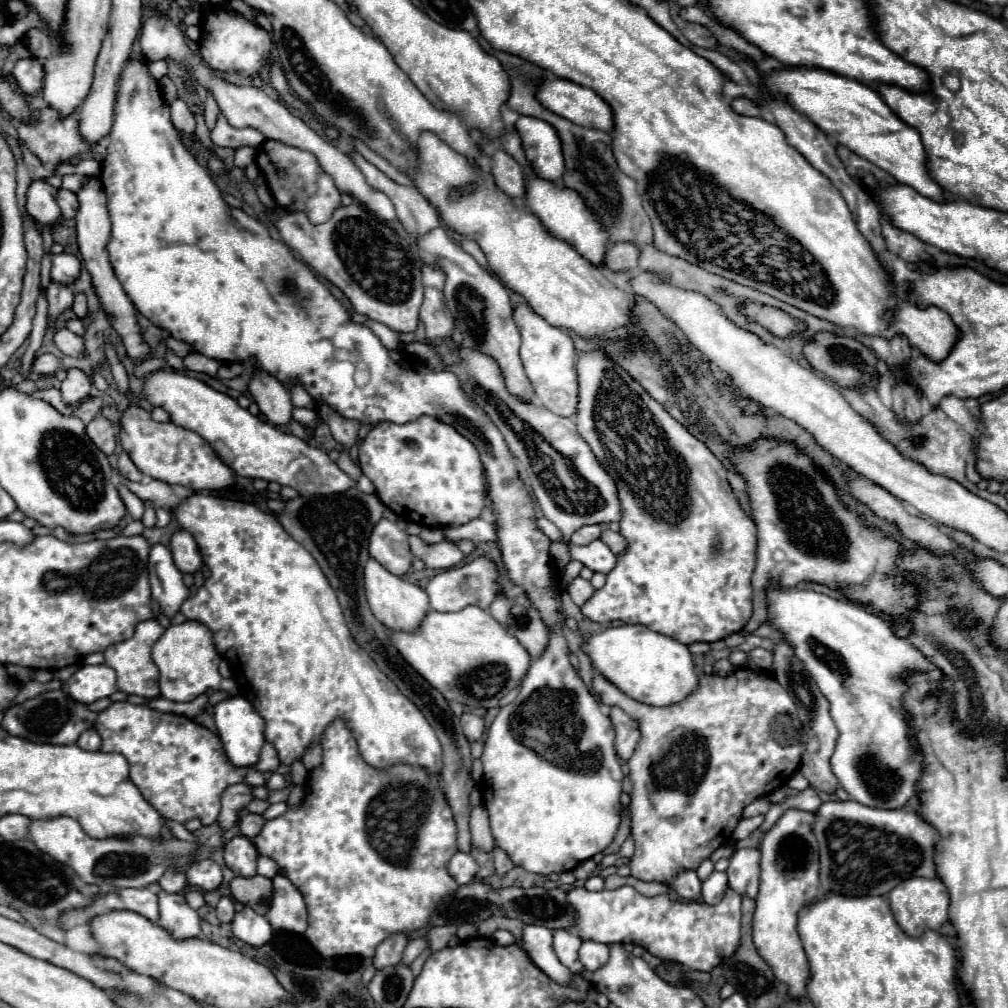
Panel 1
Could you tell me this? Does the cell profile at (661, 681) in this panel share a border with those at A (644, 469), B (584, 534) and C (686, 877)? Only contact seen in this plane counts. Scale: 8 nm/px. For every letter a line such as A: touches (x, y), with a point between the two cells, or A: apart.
A: touches (651, 630)
B: apart
C: apart

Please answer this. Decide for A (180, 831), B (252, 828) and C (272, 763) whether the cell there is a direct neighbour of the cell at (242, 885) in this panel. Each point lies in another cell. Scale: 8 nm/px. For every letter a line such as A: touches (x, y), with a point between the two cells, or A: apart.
A: apart
B: apart
C: apart

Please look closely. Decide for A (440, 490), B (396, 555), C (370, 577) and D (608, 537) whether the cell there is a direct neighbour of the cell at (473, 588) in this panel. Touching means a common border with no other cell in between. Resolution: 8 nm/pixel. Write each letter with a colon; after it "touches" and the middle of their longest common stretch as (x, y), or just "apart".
A: apart
B: apart
C: touches (427, 597)
D: apart

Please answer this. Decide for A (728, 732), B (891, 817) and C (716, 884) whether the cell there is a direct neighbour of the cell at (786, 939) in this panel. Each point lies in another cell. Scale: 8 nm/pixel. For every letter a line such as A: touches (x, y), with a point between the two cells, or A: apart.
A: apart
B: touches (818, 853)
C: apart

